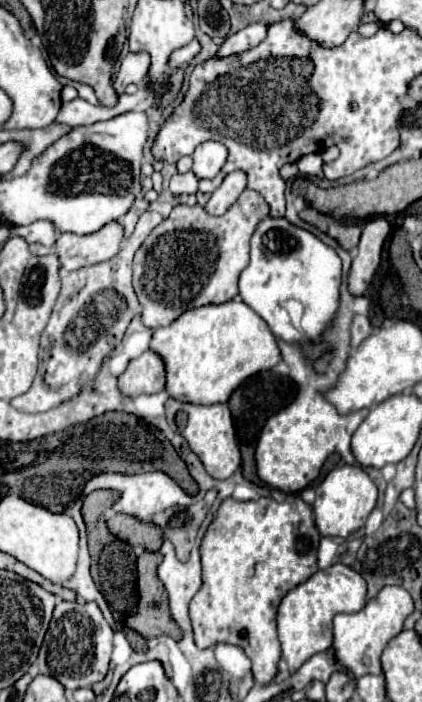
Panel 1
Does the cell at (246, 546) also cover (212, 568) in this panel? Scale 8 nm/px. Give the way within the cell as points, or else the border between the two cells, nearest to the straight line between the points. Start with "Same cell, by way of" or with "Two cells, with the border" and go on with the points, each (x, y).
Same cell, by way of (235, 555), (215, 558)

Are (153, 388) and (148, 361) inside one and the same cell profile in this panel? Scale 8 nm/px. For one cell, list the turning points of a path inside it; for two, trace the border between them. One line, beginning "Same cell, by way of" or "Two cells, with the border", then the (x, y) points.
Same cell, by way of (151, 374)

